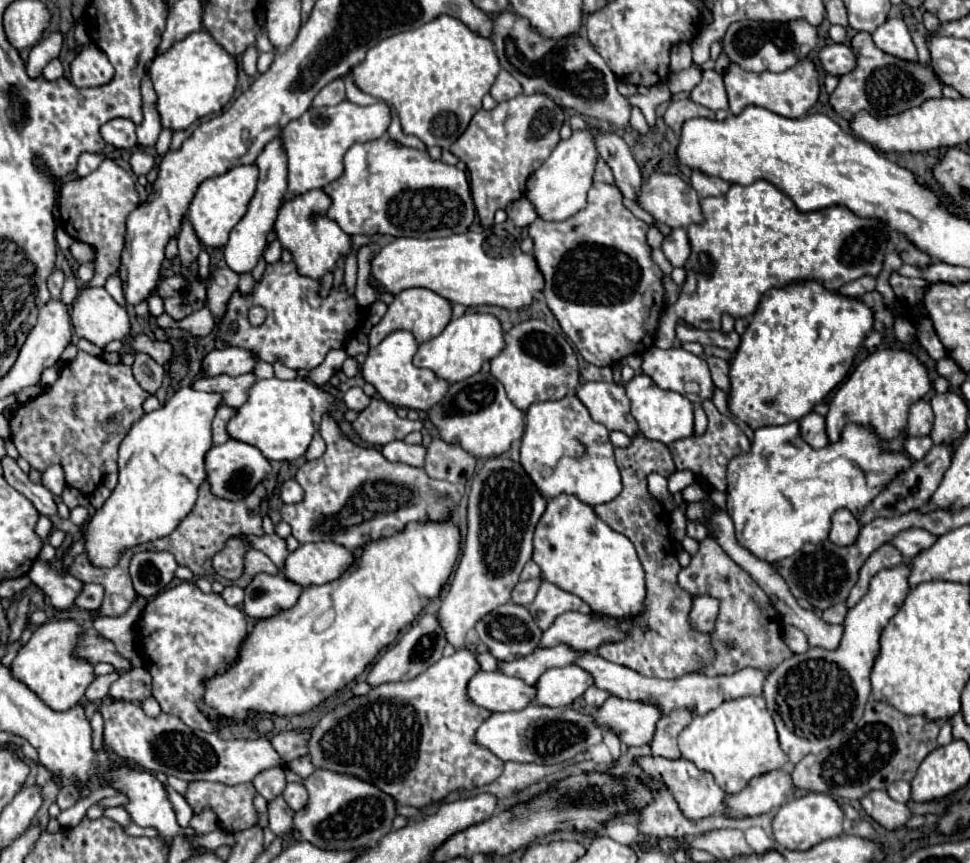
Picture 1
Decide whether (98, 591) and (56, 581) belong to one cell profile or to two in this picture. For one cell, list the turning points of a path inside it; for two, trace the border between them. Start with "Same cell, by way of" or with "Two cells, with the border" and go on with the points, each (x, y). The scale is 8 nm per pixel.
Two cells, with the border (75, 608), (76, 598), (80, 595), (80, 592), (83, 590), (83, 587), (85, 585)

